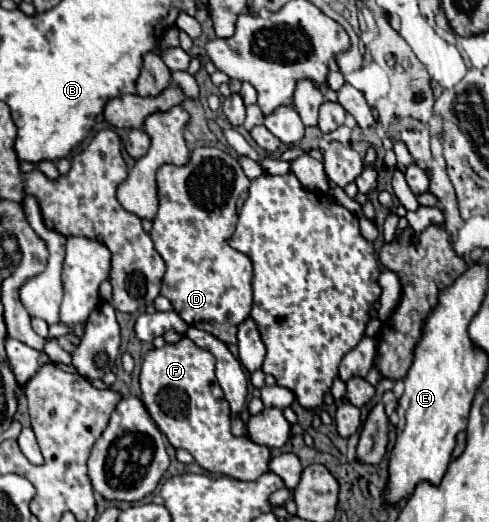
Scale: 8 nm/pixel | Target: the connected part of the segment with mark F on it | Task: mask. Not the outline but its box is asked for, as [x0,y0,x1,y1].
[140,335,270,481]

